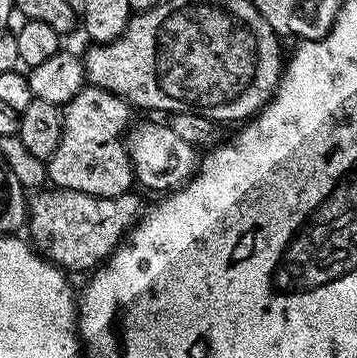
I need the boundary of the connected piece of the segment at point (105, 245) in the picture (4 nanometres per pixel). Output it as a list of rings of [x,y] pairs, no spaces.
[[[42,188],[27,201],[28,240],[51,264],[70,274],[88,274],[108,261],[113,250],[125,240],[126,233],[137,224],[143,212],[140,195],[140,192],[130,191],[114,197],[96,197],[83,191]]]

